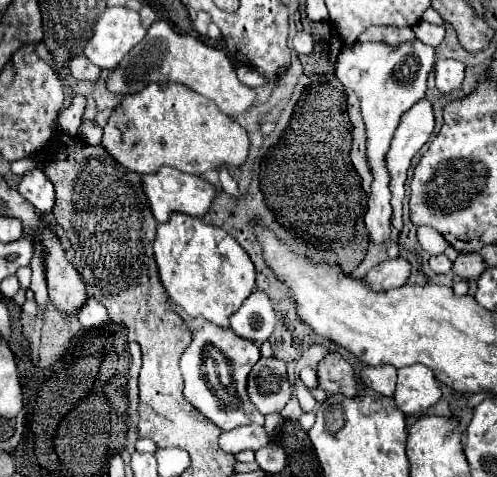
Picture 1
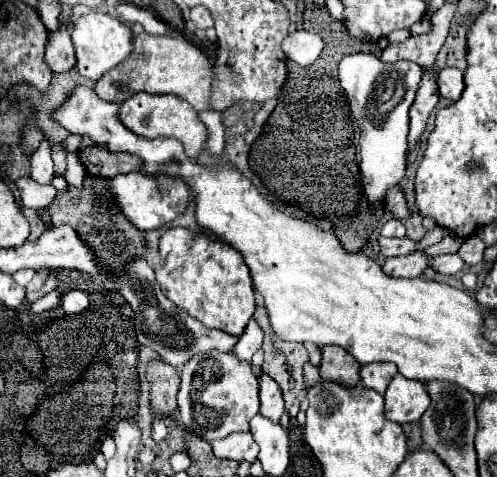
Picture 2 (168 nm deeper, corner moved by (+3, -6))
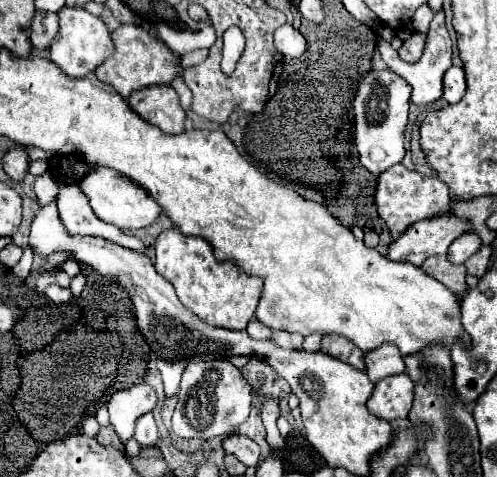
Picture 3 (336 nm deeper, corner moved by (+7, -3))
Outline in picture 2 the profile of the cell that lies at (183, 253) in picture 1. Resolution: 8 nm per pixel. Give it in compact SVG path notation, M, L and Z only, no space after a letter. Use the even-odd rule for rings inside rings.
M172 227L160 237L160 265L156 265L156 281L164 295L206 327L242 335L248 319L254 315L254 287L248 265L242 255L228 243L210 239L204 233L186 227Z

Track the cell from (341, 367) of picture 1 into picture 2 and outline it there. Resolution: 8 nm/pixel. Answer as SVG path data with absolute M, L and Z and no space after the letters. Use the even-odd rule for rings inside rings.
M328 345L322 349L322 363L320 363L320 377L324 381L334 381L342 387L358 387L360 365L342 349L336 345Z

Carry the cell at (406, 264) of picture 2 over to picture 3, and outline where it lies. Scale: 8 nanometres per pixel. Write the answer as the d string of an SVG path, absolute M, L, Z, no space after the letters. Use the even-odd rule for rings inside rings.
M454 214L416 222L394 244L390 244L388 258L420 266L422 260L426 260L428 256L446 254L448 246L462 234L468 234L470 228L472 226L468 220Z

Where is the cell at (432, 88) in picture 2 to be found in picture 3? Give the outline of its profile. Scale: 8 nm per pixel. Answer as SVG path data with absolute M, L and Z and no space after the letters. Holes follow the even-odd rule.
M444 12L434 14L432 22L430 22L430 30L428 30L428 38L426 38L426 46L424 46L424 54L416 64L408 64L402 62L398 52L384 42L382 38L378 40L378 48L382 54L382 60L390 66L390 70L394 70L396 74L400 74L410 86L412 86L412 102L414 104L424 104L424 102L436 102L442 96L442 78L446 74L446 70L452 66L452 48L450 48L450 36L448 30L444 26Z

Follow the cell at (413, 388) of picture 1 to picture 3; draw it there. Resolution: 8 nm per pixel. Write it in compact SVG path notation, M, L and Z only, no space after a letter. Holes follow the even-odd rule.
M394 374L374 384L368 398L368 410L370 414L390 422L396 418L406 418L412 408L412 400L414 384L408 380L408 374Z

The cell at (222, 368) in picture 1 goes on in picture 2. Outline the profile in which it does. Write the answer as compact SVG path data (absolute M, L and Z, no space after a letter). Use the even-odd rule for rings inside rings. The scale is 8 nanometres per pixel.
M208 351L204 355L194 355L184 363L182 369L182 383L178 391L178 407L182 409L180 421L186 429L198 433L200 437L208 441L224 439L234 431L248 431L252 417L258 413L258 379L252 371L252 365L248 361L240 361L232 351Z

